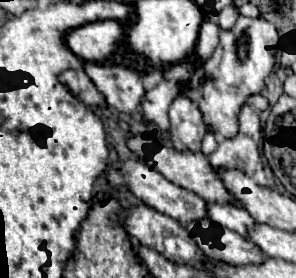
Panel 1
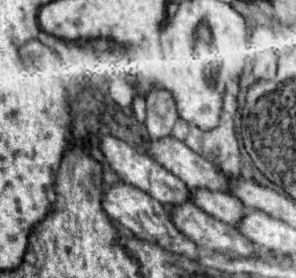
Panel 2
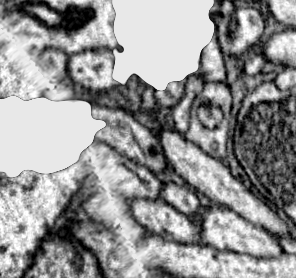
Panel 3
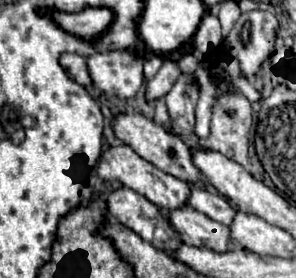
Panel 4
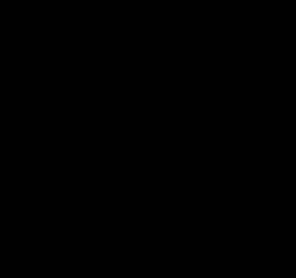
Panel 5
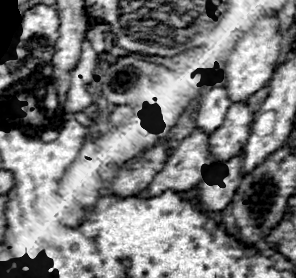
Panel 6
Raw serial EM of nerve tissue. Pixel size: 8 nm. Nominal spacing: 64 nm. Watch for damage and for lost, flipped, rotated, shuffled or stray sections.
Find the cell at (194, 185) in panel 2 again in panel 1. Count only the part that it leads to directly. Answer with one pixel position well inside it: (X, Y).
(190, 170)

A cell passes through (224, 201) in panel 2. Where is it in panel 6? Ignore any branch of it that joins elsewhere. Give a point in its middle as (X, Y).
(211, 115)

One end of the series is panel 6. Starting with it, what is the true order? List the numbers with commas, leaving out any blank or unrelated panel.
6, 3, 4, 1, 2

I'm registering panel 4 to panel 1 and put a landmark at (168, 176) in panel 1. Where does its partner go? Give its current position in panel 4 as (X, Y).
(159, 165)

